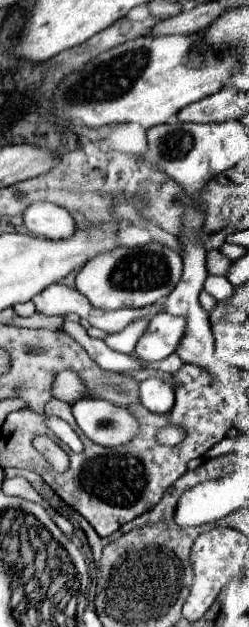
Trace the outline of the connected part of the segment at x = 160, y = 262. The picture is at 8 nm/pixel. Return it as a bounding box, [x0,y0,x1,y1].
[75,242,183,310]

